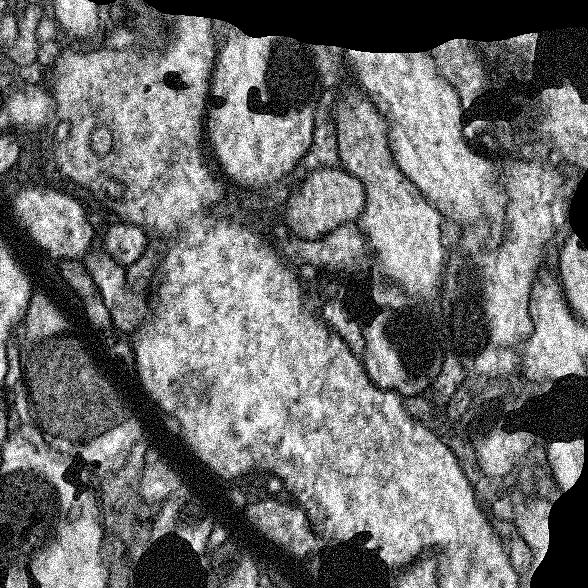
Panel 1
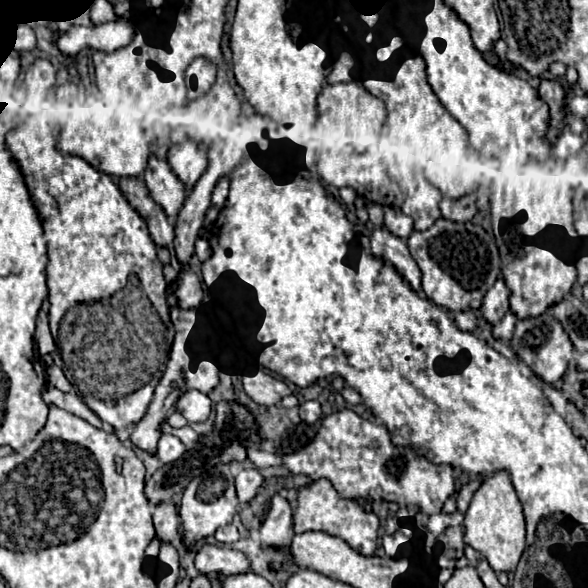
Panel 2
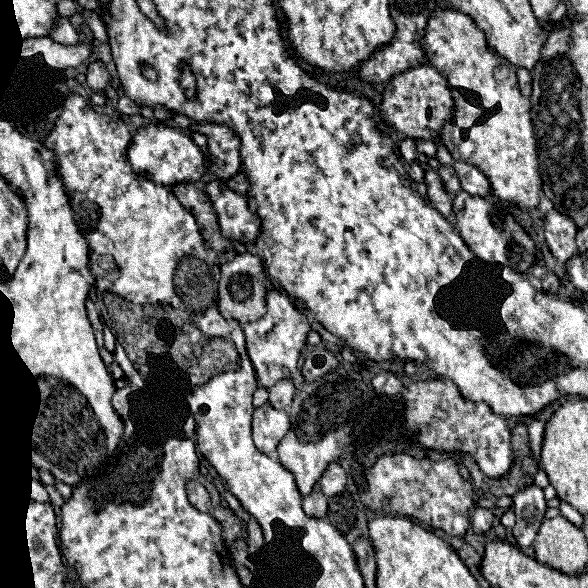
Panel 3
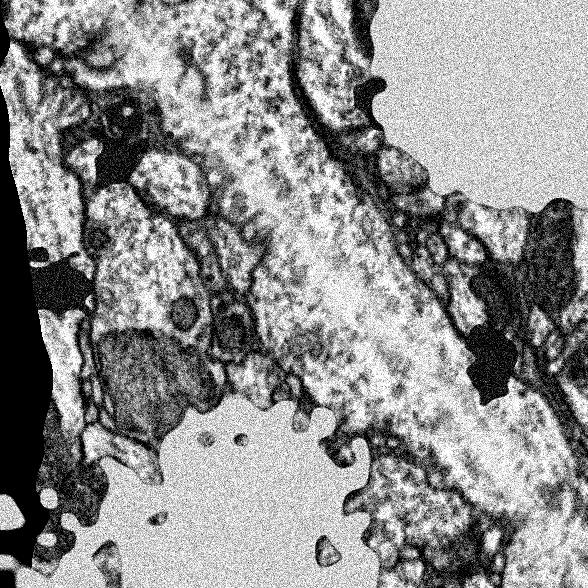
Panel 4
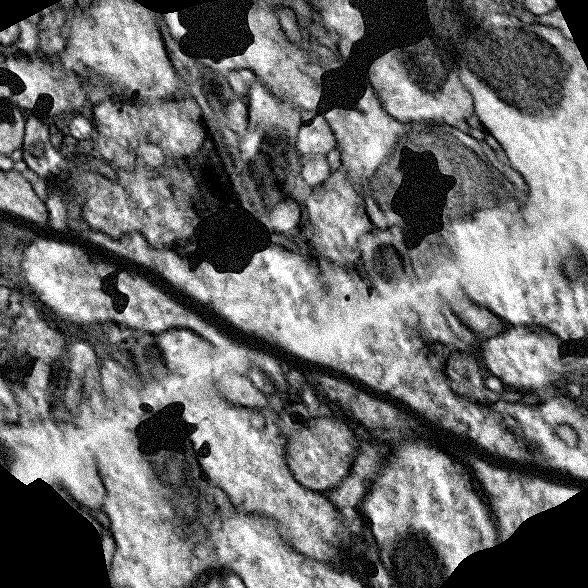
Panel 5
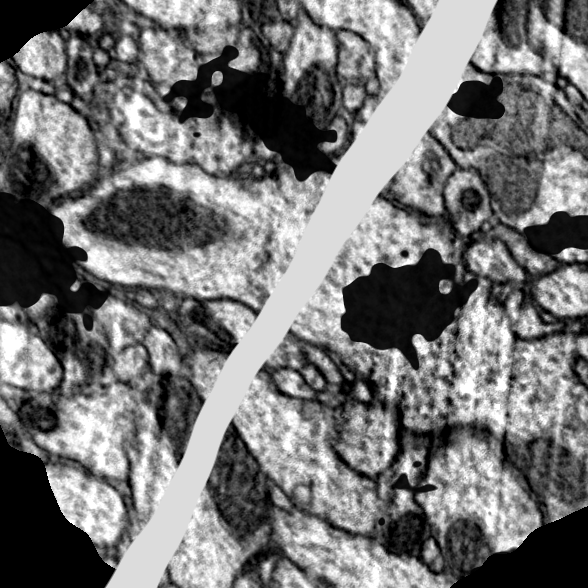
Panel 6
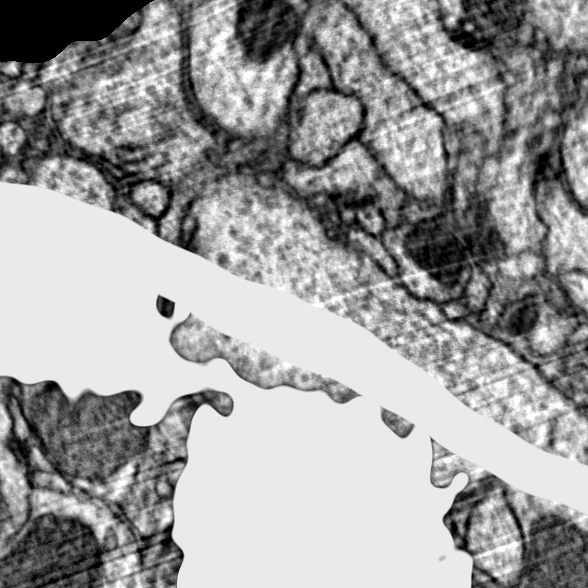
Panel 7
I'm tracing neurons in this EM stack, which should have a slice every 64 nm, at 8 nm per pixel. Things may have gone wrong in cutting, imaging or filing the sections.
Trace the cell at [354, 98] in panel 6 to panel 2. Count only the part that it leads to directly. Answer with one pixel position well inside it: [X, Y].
[195, 405]

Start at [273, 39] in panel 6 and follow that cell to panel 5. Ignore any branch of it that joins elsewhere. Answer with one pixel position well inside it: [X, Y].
[235, 115]

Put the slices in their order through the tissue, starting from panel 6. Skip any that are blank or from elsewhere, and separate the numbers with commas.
6, 3, 5, 4, 1, 7, 2

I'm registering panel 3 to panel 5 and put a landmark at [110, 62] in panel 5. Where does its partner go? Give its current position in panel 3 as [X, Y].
[433, 570]

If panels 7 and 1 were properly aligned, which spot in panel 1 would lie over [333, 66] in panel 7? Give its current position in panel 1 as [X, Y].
[343, 146]

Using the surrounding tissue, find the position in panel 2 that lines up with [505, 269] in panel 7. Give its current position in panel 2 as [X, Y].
[531, 277]

